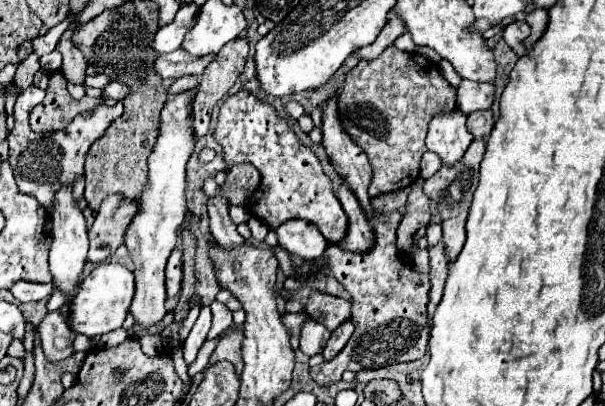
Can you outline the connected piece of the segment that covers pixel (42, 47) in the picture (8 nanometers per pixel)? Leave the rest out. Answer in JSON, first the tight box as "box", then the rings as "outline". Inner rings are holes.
{"box":[33,18,69,56],"outline":[[[65,18],[59,26],[51,28],[45,36],[35,38],[35,40],[33,40],[33,50],[35,50],[39,56],[53,52],[53,50],[55,50],[55,46],[57,46],[57,42],[59,42],[59,38],[61,38],[61,34],[65,32],[65,28],[67,28],[67,26],[69,26],[69,18]]]}

